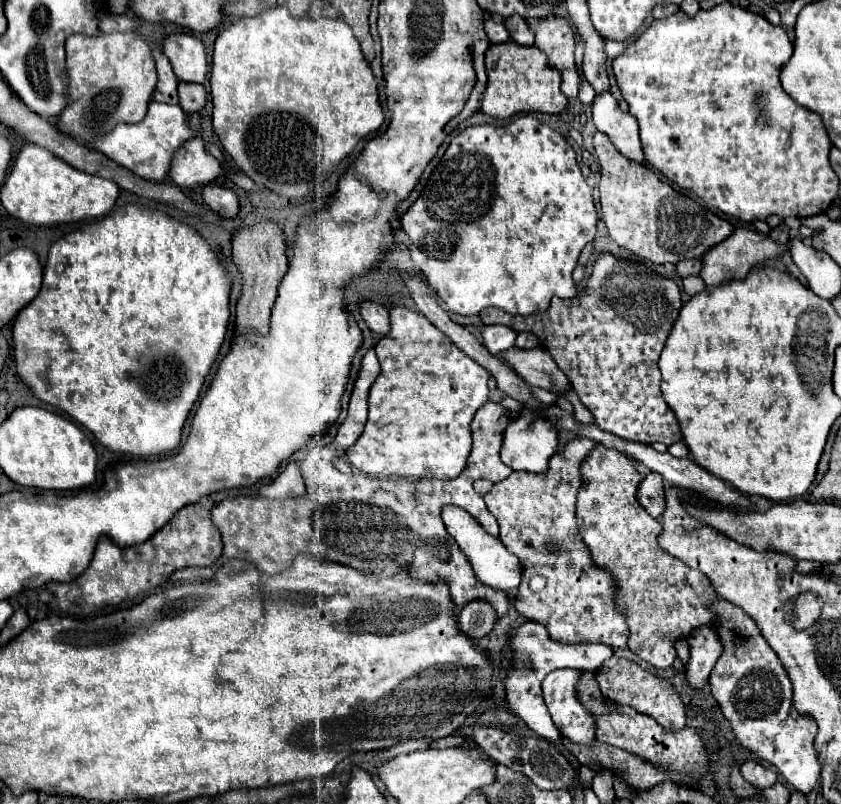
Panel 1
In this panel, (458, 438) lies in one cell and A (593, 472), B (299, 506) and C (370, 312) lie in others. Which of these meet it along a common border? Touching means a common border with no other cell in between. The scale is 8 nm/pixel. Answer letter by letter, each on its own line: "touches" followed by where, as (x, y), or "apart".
A: apart
B: touches (430, 478)
C: touches (389, 323)

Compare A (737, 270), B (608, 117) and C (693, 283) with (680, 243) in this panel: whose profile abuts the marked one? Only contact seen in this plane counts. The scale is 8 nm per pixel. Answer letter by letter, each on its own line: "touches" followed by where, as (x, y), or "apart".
A: touches (719, 243)
B: touches (619, 150)
C: apart

